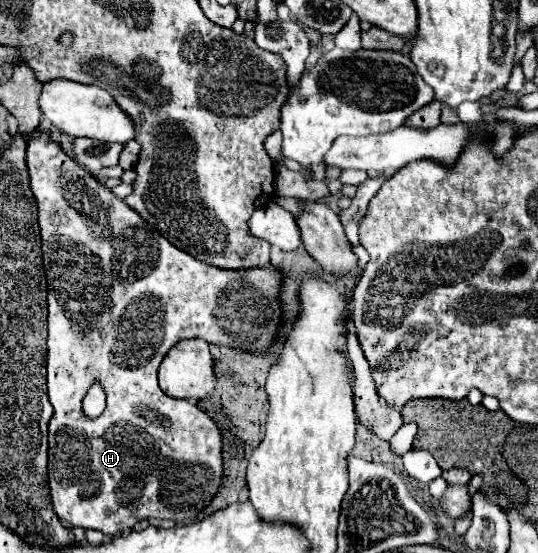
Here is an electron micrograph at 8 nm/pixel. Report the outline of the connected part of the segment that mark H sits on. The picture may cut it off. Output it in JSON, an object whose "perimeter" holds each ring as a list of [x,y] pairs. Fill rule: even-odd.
{"perimeter":[[[37,129],[31,133],[29,147],[27,147],[27,167],[31,175],[31,189],[37,199],[39,207],[39,225],[41,225],[41,239],[43,239],[43,267],[49,283],[49,355],[47,355],[47,395],[49,403],[53,405],[55,413],[49,421],[49,489],[51,489],[51,503],[59,517],[59,521],[65,527],[83,527],[83,529],[97,529],[105,535],[115,535],[119,531],[131,531],[137,521],[157,517],[157,519],[171,519],[171,521],[189,521],[203,511],[209,501],[215,497],[221,485],[221,433],[215,425],[215,421],[201,411],[195,403],[173,399],[165,395],[157,383],[157,369],[165,353],[173,347],[173,343],[181,339],[195,339],[201,337],[215,345],[227,345],[227,347],[243,347],[251,351],[265,351],[275,345],[275,335],[279,331],[281,311],[279,311],[279,285],[281,285],[281,273],[275,267],[267,269],[249,269],[249,271],[221,271],[219,267],[199,263],[185,251],[179,251],[173,247],[163,235],[159,235],[135,209],[131,209],[123,199],[115,197],[111,189],[101,185],[91,173],[87,173],[75,159],[71,159],[63,147],[51,139],[45,131]],[[93,381],[99,381],[105,387],[107,393],[107,407],[105,411],[89,419],[83,409],[81,401],[87,393],[87,389],[93,385]]]}

